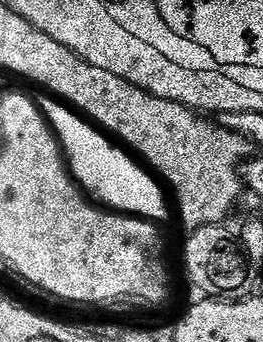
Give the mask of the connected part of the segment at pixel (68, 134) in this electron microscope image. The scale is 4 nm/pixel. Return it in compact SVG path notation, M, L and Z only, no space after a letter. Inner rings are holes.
M56 101L50 102L48 108L44 108L45 135L53 139L53 147L57 147L57 159L61 159L61 171L65 171L65 179L73 183L73 191L81 195L86 205L93 211L116 219L127 219L130 222L144 223L153 228L156 236L163 235L163 229L168 228L170 223L165 220L165 203L161 203L161 191L121 155L121 151L113 151L101 135L93 135L85 123L77 123L73 119L73 112L68 106ZM61 141L69 143L73 151L65 151L61 147Z

